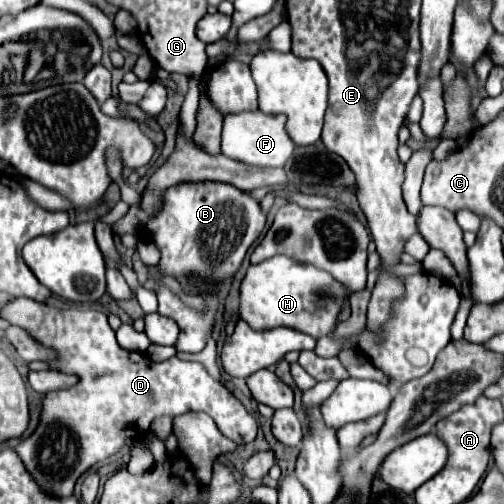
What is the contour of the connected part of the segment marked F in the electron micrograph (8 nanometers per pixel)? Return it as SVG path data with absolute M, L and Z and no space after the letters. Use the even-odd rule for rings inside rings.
M260 110L226 114L222 130L222 154L252 166L284 166L290 158L290 152L294 152L294 142L290 140L284 124L284 114L264 114Z

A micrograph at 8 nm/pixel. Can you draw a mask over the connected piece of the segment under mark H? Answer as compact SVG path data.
M274 256L258 266L250 266L240 286L240 318L254 330L290 326L314 338L326 336L336 326L338 314L348 300L346 288L310 264L298 264L286 256Z

